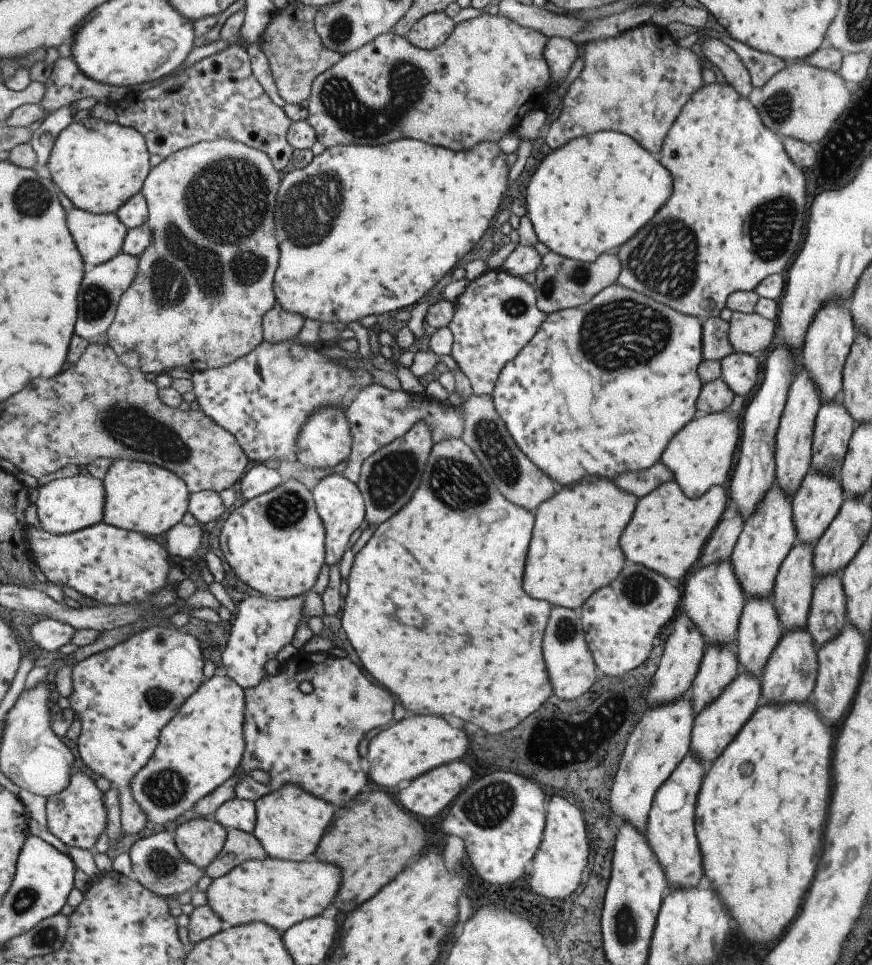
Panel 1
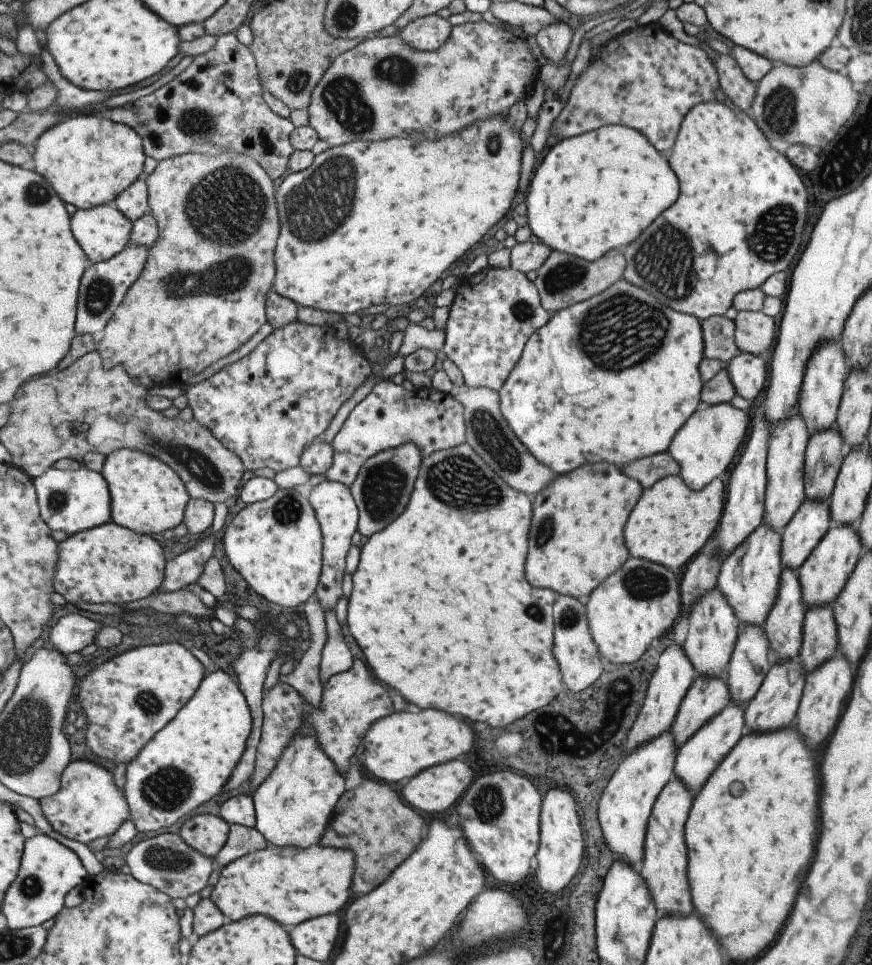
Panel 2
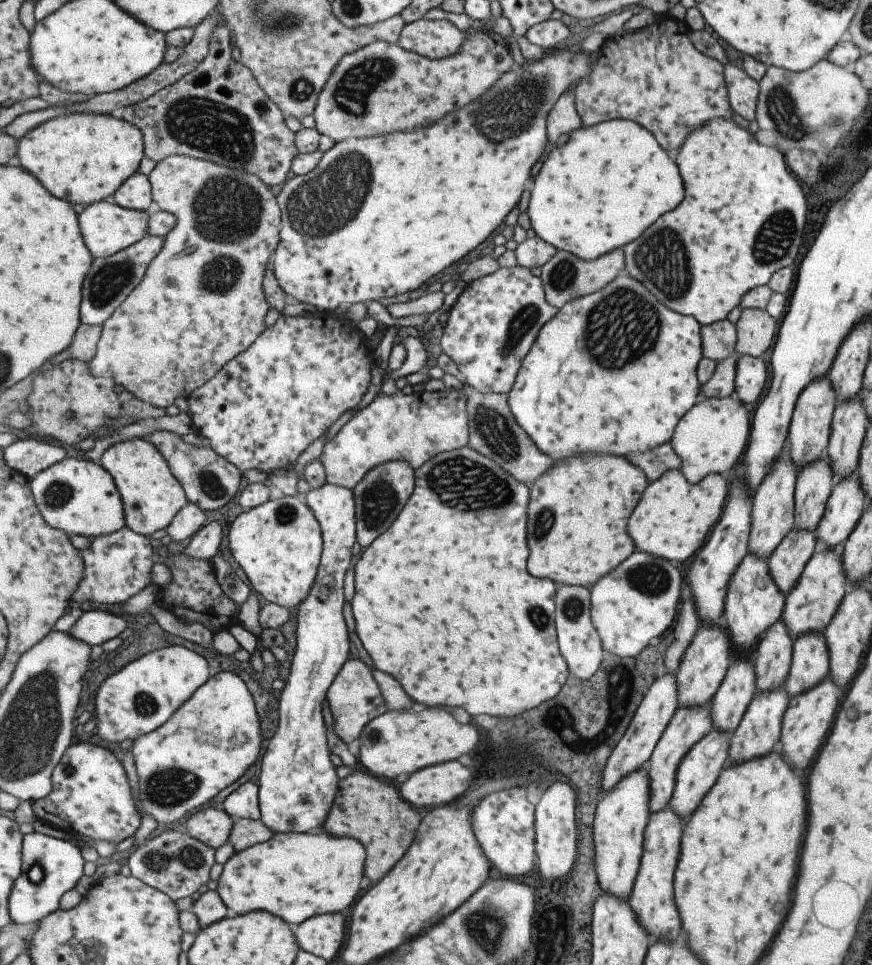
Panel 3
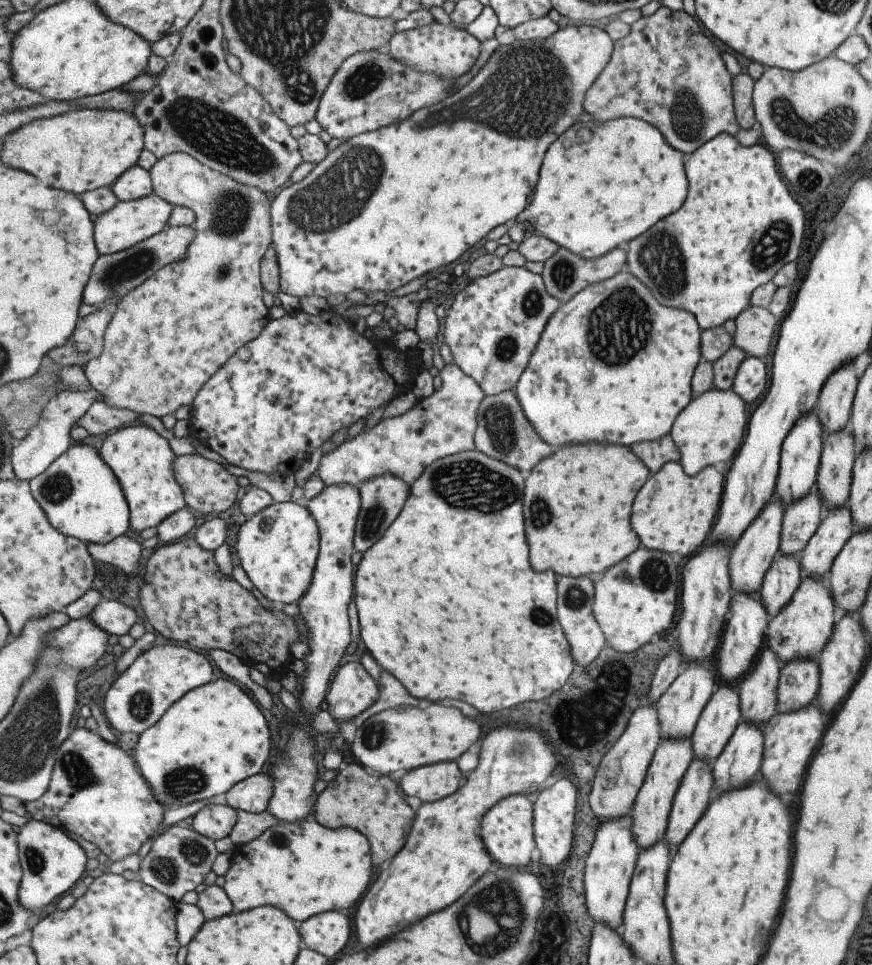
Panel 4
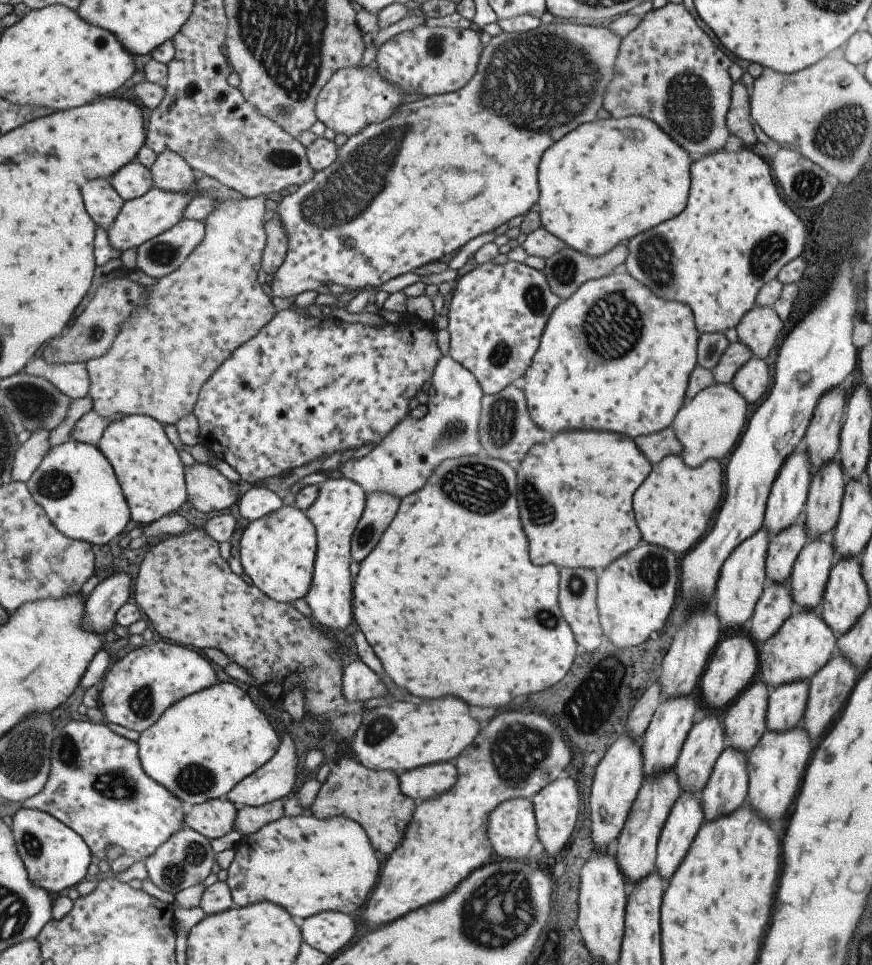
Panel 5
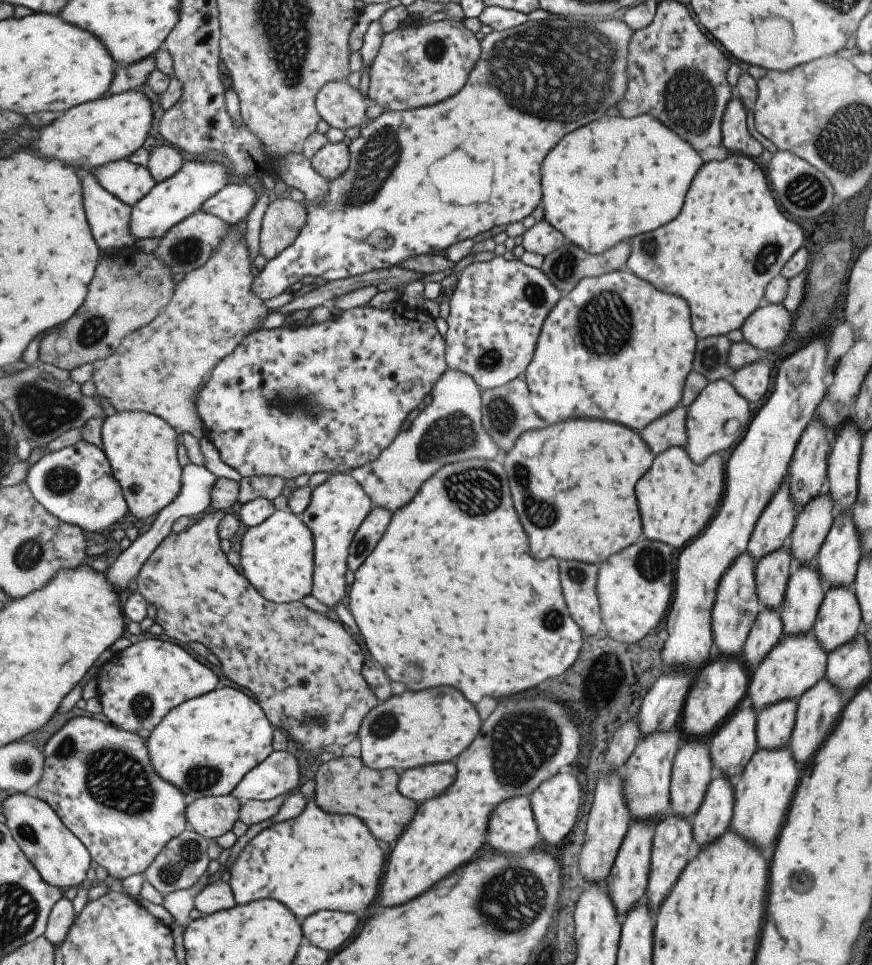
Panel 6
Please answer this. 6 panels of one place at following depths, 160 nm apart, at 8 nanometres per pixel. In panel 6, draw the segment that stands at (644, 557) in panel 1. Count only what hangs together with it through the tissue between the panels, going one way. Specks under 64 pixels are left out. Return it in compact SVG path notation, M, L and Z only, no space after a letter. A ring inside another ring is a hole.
M670 446L654 456L651 466L639 477L634 486L639 518L642 526L642 538L661 541L671 548L685 546L695 538L714 516L724 493L723 460L719 454L710 454L702 463L696 465L681 447Z

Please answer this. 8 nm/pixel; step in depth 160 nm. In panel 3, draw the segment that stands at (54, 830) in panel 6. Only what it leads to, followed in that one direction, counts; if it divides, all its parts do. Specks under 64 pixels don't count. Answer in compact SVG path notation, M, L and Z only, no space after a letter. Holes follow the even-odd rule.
M33 831L22 836L21 844L22 873L15 879L8 894L8 913L15 924L39 922L56 911L61 895L73 889L81 878L84 863L79 849L65 839L55 839Z

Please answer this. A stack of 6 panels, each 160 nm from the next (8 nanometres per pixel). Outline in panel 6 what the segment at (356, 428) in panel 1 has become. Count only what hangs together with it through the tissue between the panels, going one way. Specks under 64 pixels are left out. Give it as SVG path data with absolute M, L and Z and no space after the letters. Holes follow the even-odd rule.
M446 369L432 386L430 395L431 402L413 418L408 430L399 432L375 460L349 471L373 507L394 513L443 464L473 458L493 460L499 454L499 448L481 424L480 390L468 374Z

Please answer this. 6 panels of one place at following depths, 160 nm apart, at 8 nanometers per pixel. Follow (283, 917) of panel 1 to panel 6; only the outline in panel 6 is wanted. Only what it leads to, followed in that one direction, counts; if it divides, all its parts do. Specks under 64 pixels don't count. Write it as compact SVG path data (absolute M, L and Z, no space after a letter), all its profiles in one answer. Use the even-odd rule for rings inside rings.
M309 800L309 808L302 810L294 819L272 824L246 843L228 869L228 885L237 905L267 897L284 904L301 921L320 910L363 912L375 898L381 868L383 852L362 820L353 815L323 812L313 804L313 800Z

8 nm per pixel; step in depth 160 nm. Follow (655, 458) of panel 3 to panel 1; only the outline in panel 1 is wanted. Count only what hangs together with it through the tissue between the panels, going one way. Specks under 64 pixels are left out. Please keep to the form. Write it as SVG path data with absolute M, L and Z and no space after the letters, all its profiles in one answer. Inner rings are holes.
M657 461L653 466L637 472L619 474L615 478L615 486L627 494L633 494L636 500L643 498L665 482L671 482L673 474Z

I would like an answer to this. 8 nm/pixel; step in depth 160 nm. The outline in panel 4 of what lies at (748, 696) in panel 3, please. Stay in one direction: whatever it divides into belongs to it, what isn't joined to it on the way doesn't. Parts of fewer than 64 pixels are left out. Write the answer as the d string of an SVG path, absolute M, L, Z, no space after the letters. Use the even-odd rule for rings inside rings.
M718 684L690 734L692 758L706 763L719 756L740 723L738 694L729 684Z

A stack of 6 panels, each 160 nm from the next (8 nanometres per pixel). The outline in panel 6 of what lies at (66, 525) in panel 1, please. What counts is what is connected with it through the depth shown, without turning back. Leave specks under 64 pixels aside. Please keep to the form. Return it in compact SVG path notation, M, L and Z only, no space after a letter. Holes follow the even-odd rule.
M79 439L61 450L45 452L27 469L24 480L33 498L62 523L101 533L127 514L121 487L113 478L110 464L98 444Z

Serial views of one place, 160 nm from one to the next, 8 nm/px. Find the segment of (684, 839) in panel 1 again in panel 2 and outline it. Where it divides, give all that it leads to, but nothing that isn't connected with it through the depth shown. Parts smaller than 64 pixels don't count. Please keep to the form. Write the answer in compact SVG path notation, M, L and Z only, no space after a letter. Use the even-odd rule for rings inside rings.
M671 778L657 795L646 822L642 846L643 859L638 866L638 873L642 876L659 917L686 917L694 910L688 893L687 857L684 843L684 824L692 798L693 793L688 791L681 782Z

